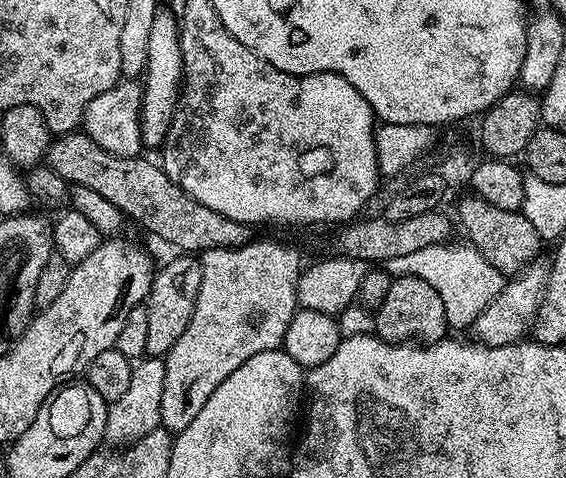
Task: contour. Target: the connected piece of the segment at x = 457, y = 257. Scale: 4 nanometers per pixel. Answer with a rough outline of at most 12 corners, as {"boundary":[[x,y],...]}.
{"boundary":[[448,241],[385,264],[437,289],[448,328],[470,328],[505,277]]}

